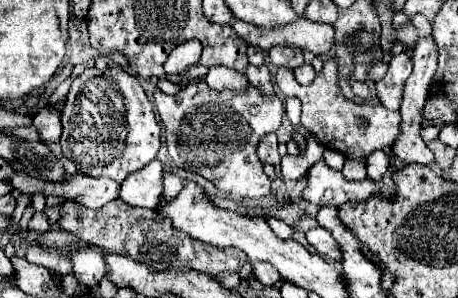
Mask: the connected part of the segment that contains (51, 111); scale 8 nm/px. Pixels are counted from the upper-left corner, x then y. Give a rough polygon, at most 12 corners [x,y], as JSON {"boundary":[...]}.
{"boundary":[[45,106],[33,126],[47,142],[61,138],[61,110]]}

